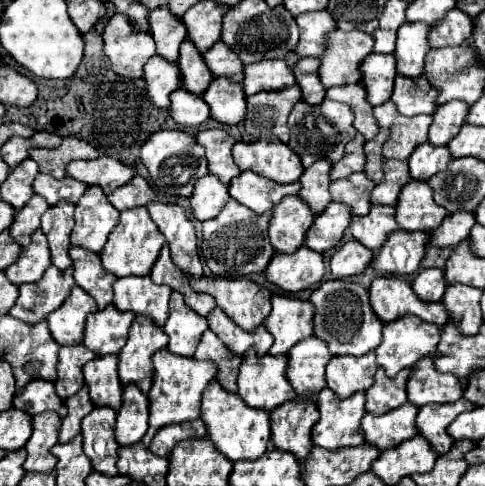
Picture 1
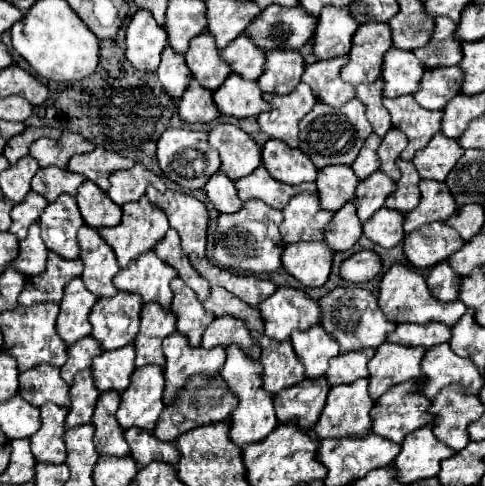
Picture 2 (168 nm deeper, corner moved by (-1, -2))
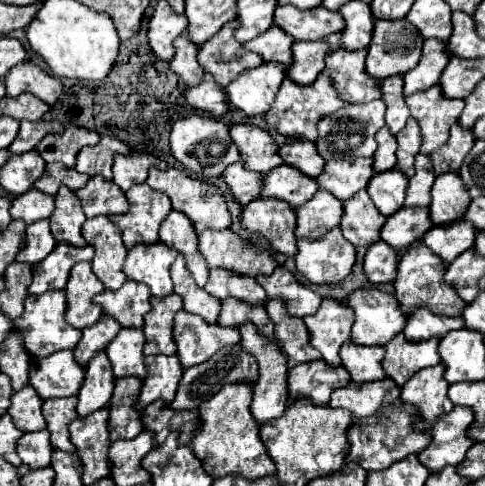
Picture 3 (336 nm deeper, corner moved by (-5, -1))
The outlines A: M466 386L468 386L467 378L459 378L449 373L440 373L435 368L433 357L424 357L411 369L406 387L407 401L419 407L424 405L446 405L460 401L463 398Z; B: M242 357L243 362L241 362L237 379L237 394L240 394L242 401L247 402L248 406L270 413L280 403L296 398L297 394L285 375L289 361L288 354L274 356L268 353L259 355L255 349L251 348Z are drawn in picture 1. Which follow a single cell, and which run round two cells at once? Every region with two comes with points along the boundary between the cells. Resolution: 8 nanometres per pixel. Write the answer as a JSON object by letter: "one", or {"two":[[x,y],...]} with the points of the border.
{"A":"one","B":"one"}

